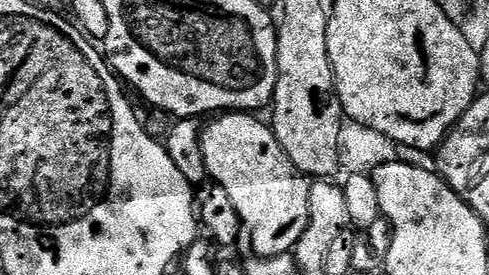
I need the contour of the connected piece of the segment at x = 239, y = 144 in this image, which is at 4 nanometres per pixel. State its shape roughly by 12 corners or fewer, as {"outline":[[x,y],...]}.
{"outline":[[223,113],[199,138],[258,257],[294,252],[309,183],[274,130]]}

